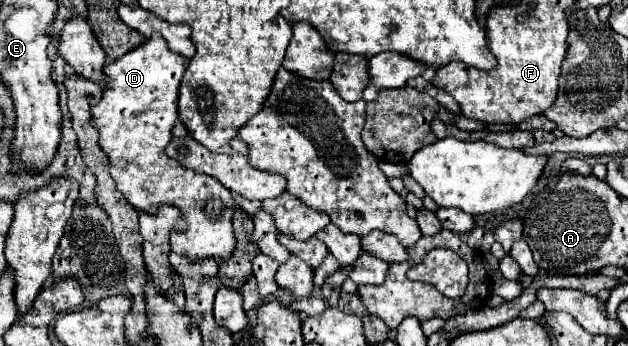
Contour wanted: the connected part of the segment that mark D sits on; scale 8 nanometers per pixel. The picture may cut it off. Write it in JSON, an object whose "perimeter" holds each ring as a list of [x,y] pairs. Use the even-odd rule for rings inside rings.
{"perimeter":[[[152,35],[140,47],[128,51],[114,63],[104,67],[108,87],[104,89],[102,101],[94,105],[92,125],[100,131],[100,145],[110,159],[110,173],[116,181],[118,191],[126,197],[130,205],[144,213],[156,213],[158,205],[168,203],[176,205],[186,219],[184,233],[172,233],[170,247],[174,253],[198,259],[228,259],[236,249],[236,237],[232,231],[232,215],[234,215],[234,199],[228,189],[224,189],[216,179],[208,175],[200,175],[196,171],[188,171],[176,163],[176,159],[166,155],[166,147],[172,141],[172,127],[178,119],[178,87],[186,71],[186,59],[168,49],[166,39],[162,35]]]}

